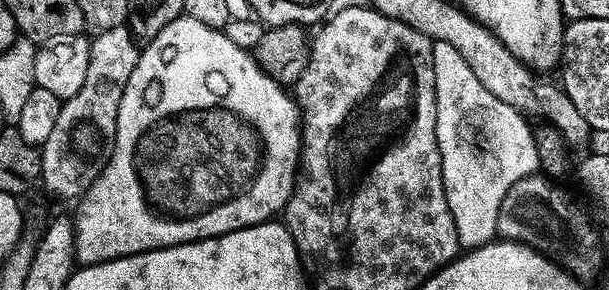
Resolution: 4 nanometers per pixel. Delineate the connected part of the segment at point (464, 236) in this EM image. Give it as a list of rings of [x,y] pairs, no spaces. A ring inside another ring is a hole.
[[[462,76],[462,108],[458,108],[458,84],[446,84],[442,92],[434,92],[438,99],[438,117],[436,118],[436,138],[438,149],[442,155],[442,181],[446,191],[448,210],[452,210],[452,218],[456,226],[459,245],[463,249],[482,248],[491,243],[498,236],[498,215],[501,204],[505,200],[502,192],[509,194],[506,184],[514,184],[517,180],[523,180],[525,176],[531,175],[538,168],[534,162],[534,156],[538,153],[538,141],[530,144],[530,139],[535,137],[532,132],[526,136],[526,131],[531,129],[527,117],[505,105],[496,98],[495,94],[485,88],[474,88],[474,104],[466,100],[466,76]],[[454,108],[462,112],[462,116],[454,116]]]

